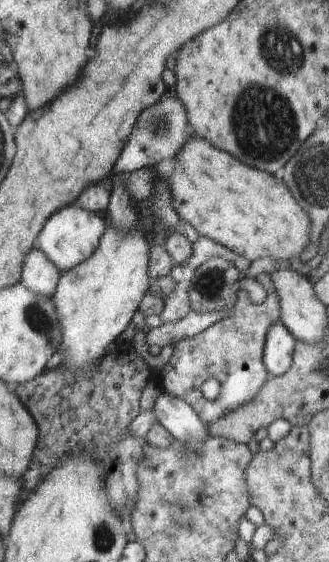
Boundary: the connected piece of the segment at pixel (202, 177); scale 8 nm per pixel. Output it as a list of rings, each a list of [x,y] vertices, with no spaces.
[[[193,135],[180,149],[167,185],[170,188],[171,205],[184,223],[190,223],[200,236],[209,237],[250,261],[269,257],[279,264],[290,265],[292,258],[301,258],[302,251],[306,251],[310,245],[310,217],[296,203],[283,180],[276,179],[268,172],[244,165],[226,151],[212,147],[206,139]]]

